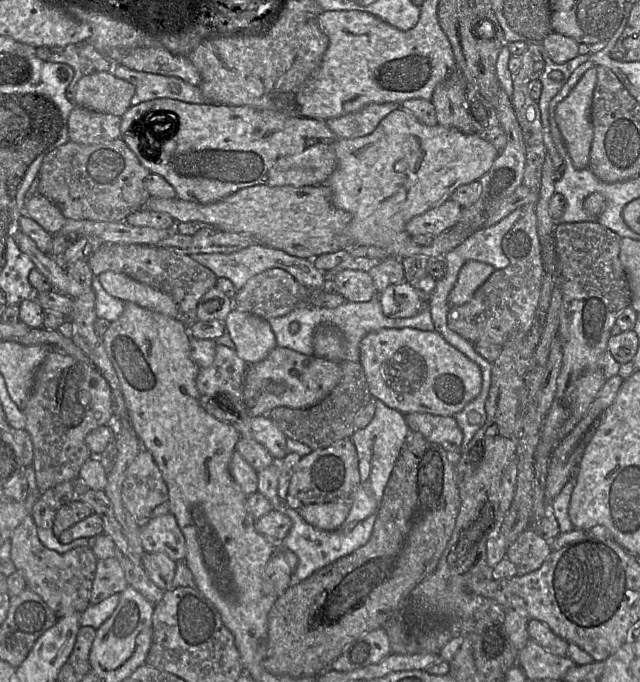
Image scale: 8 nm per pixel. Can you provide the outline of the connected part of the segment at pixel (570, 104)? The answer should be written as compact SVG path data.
M593 67L582 76L568 96L556 107L556 123L564 138L573 165L578 170L588 168L590 162L590 150L594 135L591 113L596 83L597 70Z

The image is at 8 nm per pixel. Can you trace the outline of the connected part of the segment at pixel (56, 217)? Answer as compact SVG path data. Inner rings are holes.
M34 194L27 200L24 214L51 235L58 234L65 225L65 218L60 209L39 194Z

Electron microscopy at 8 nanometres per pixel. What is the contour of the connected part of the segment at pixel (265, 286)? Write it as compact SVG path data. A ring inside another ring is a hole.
M273 268L251 277L234 297L233 306L238 311L251 313L268 321L287 315L299 307L336 308L345 301L338 293L327 293L322 289L304 286L285 270Z

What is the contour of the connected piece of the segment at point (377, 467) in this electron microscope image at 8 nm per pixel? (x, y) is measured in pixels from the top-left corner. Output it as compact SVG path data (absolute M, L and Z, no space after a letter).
M379 399L373 401L375 414L372 420L365 428L356 429L350 437L358 455L360 485L350 502L350 511L344 523L333 531L321 530L307 523L298 510L282 507L292 520L292 527L286 538L278 543L278 547L289 549L298 557L298 566L292 573L293 582L302 581L319 569L352 553L365 545L371 537L384 489L410 432L403 413L388 407Z

